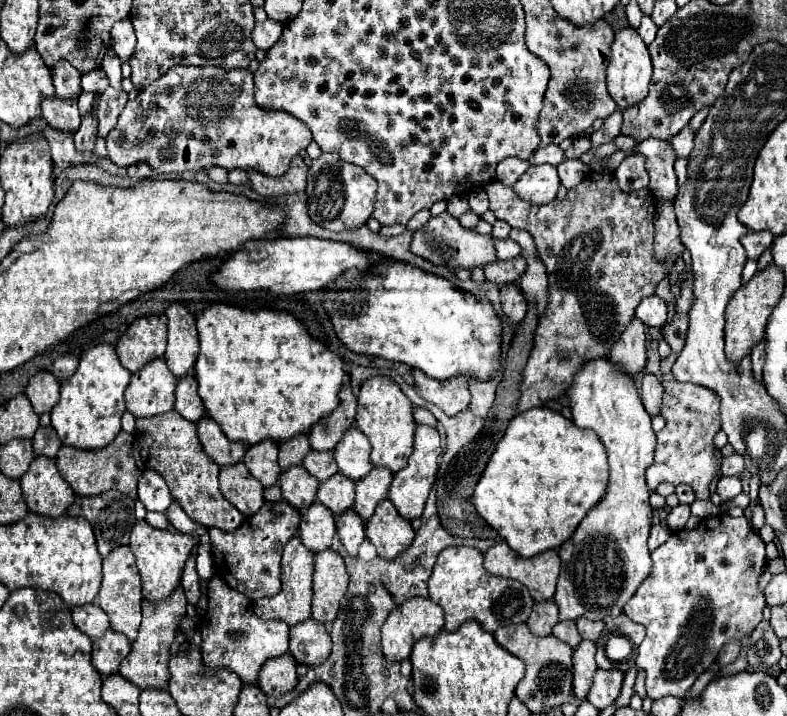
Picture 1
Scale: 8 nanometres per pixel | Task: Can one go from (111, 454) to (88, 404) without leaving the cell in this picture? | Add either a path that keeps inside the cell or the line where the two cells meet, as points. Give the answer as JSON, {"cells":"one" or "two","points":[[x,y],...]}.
{"cells":"two","points":[[63,445],[71,445],[72,447],[82,449],[102,449],[102,447],[109,445],[121,430]]}

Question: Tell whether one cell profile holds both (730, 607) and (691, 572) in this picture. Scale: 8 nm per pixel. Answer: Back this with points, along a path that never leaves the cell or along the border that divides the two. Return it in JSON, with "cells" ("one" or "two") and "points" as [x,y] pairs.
{"cells":"one","points":[[732,607],[737,601],[724,594]]}

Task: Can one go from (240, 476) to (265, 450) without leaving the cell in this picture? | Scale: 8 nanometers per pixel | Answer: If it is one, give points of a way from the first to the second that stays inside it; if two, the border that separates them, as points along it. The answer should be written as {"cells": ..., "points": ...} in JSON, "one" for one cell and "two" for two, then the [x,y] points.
{"cells":"two","points":[[243,462],[248,471],[265,488]]}

